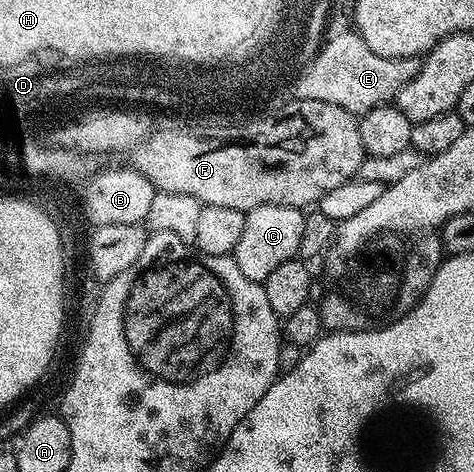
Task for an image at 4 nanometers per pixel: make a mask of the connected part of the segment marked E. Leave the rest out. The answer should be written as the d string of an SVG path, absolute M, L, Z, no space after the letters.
M355 31L340 33L320 45L308 65L301 70L293 85L295 100L334 103L342 111L363 115L374 107L395 102L398 91L414 79L420 70L420 57L382 57L374 55L370 47Z

